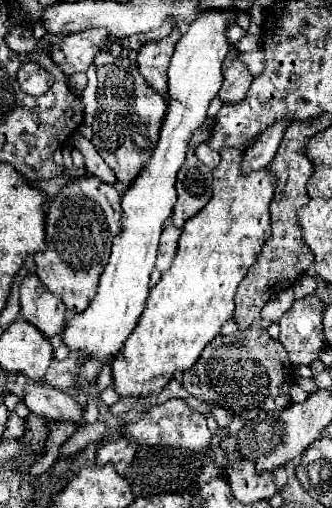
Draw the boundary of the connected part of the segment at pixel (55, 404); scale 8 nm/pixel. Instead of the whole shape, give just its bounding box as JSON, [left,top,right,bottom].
[23,384,85,424]

